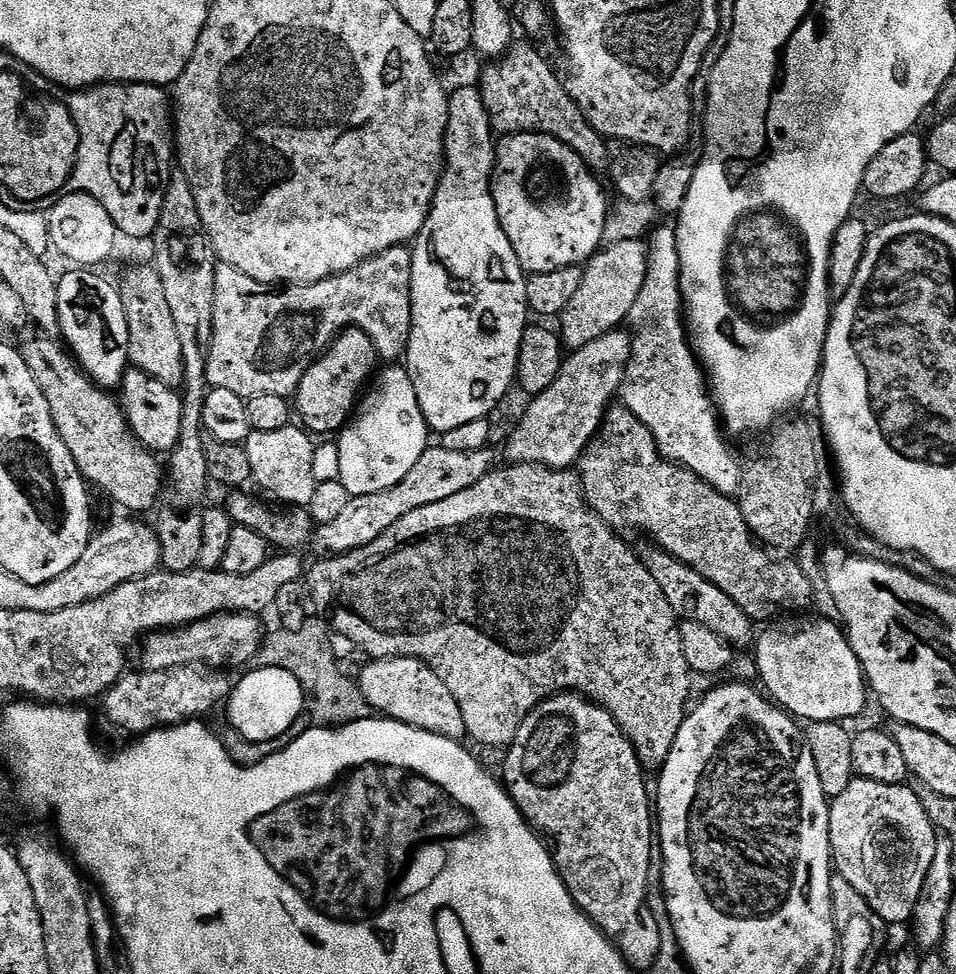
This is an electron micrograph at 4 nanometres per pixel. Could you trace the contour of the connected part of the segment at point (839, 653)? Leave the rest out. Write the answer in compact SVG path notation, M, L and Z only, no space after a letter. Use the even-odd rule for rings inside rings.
M792 614L787 618L777 619L769 623L764 633L754 640L756 648L756 668L760 671L763 691L785 712L797 721L811 722L849 722L864 708L870 692L866 687L864 667L858 662L854 650L850 646L847 635L835 620L817 618L809 614Z

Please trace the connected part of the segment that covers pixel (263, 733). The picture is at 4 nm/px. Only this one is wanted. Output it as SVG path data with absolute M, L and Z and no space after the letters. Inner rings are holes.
M258 668L249 673L240 684L238 680L226 701L229 722L248 740L272 740L286 735L305 711L304 691L298 686L298 678L281 668Z

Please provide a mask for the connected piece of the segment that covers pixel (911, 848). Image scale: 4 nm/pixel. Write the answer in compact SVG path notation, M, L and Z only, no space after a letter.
M853 778L850 786L831 801L828 829L832 862L839 876L870 902L885 925L907 925L926 882L926 870L934 862L938 837L926 804L904 784Z

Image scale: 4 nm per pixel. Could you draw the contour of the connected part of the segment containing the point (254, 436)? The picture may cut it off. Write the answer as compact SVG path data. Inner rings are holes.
M289 426L282 430L252 431L243 445L246 458L250 458L251 483L257 484L262 491L269 492L273 496L271 497L273 501L281 500L281 502L276 501L281 505L295 506L300 510L307 509L314 498L314 490L317 486L314 478L316 444L313 437L303 427Z

